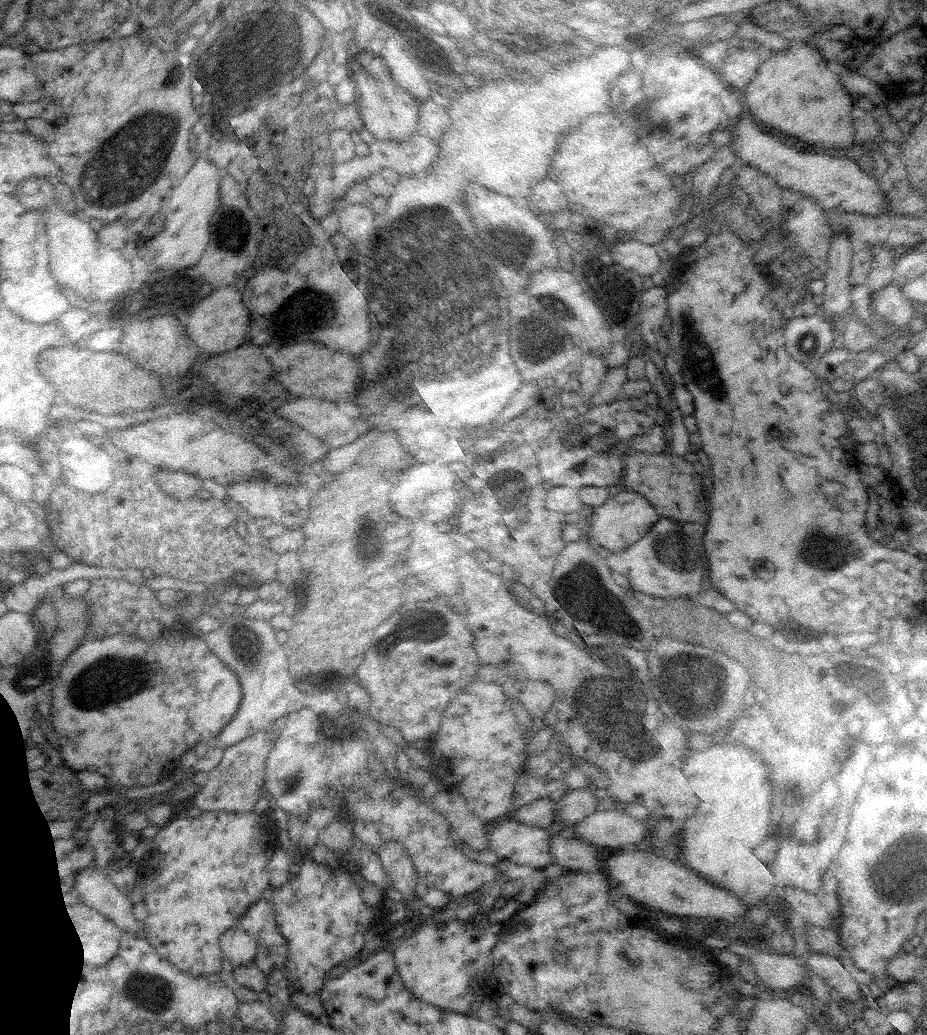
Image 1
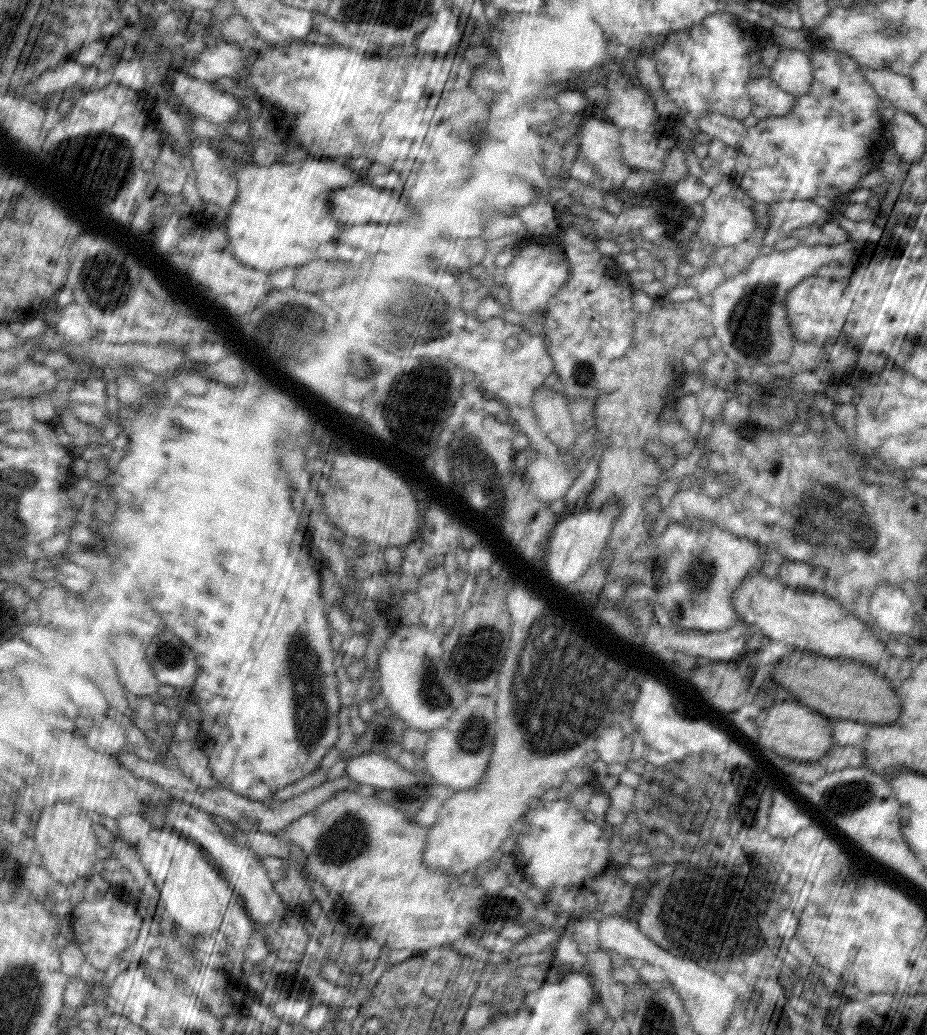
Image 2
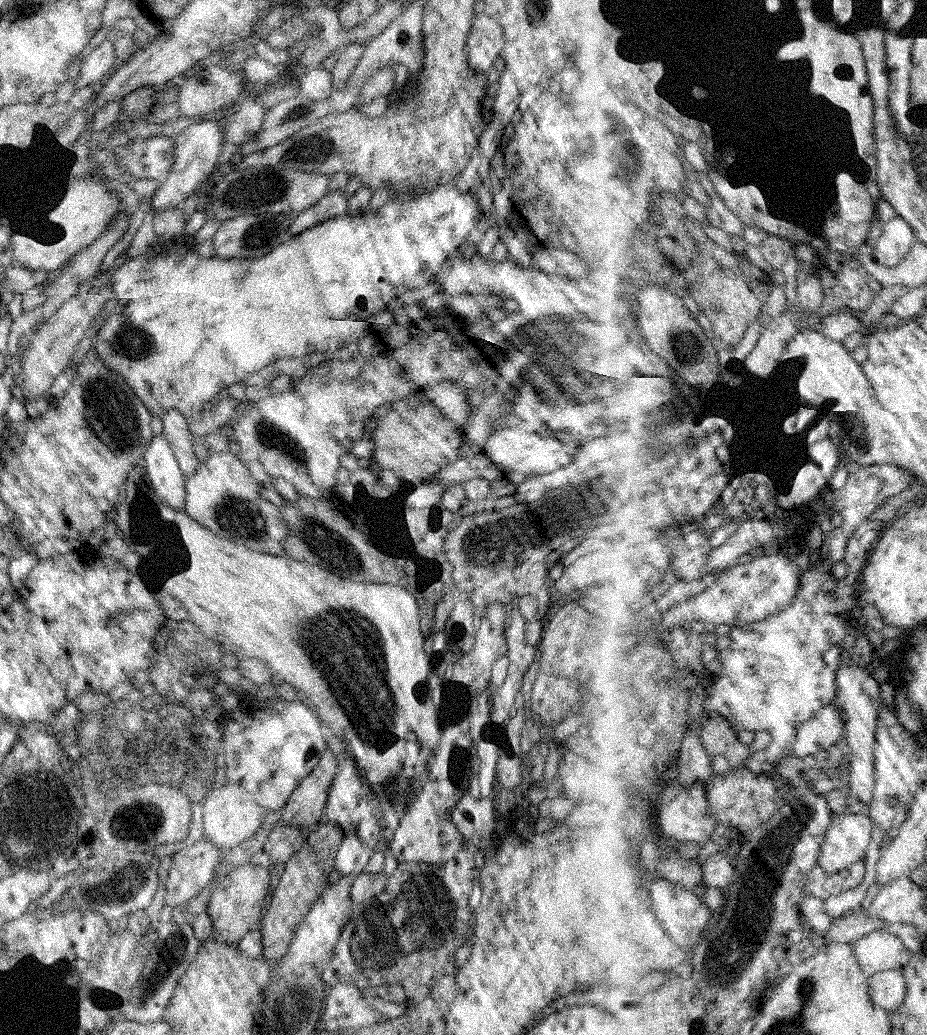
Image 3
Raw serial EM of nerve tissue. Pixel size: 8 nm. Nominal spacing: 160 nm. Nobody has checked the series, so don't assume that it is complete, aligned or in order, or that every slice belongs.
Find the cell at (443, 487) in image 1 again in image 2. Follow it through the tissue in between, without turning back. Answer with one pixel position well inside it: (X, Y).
(573, 544)

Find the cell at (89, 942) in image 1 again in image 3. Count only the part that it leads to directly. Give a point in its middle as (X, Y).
(878, 951)

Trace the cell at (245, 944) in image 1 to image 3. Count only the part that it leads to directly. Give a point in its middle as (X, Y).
(848, 841)

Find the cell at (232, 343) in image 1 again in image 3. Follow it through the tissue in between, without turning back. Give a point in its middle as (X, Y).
(230, 820)

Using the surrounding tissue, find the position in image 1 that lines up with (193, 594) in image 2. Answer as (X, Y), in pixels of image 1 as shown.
(781, 405)

